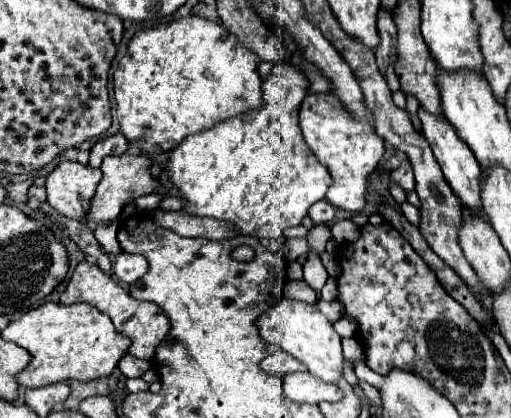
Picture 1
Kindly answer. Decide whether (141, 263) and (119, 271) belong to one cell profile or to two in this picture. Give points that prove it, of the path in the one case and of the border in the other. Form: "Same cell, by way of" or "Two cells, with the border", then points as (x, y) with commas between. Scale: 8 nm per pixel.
Same cell, by way of (120, 267)

